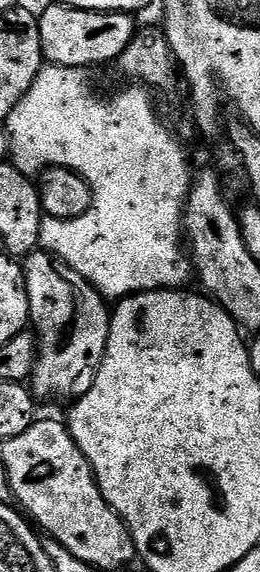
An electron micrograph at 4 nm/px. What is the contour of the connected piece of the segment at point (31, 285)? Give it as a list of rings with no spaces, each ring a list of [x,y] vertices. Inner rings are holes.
[[[37,251],[28,254],[26,260],[22,265],[22,284],[24,286],[24,291],[28,297],[28,314],[29,322],[31,328],[34,332],[34,342],[37,346],[36,349],[36,363],[32,367],[32,377],[34,381],[37,381],[40,386],[35,386],[34,393],[37,398],[43,399],[43,397],[72,397],[71,399],[79,399],[85,397],[90,391],[92,386],[92,379],[94,376],[94,371],[100,368],[100,360],[104,357],[104,344],[107,343],[109,337],[109,327],[111,325],[111,310],[107,309],[107,302],[105,298],[101,296],[83,277],[78,276],[77,273],[72,272],[72,269],[68,264],[59,257],[52,256],[51,253],[47,251]]]

